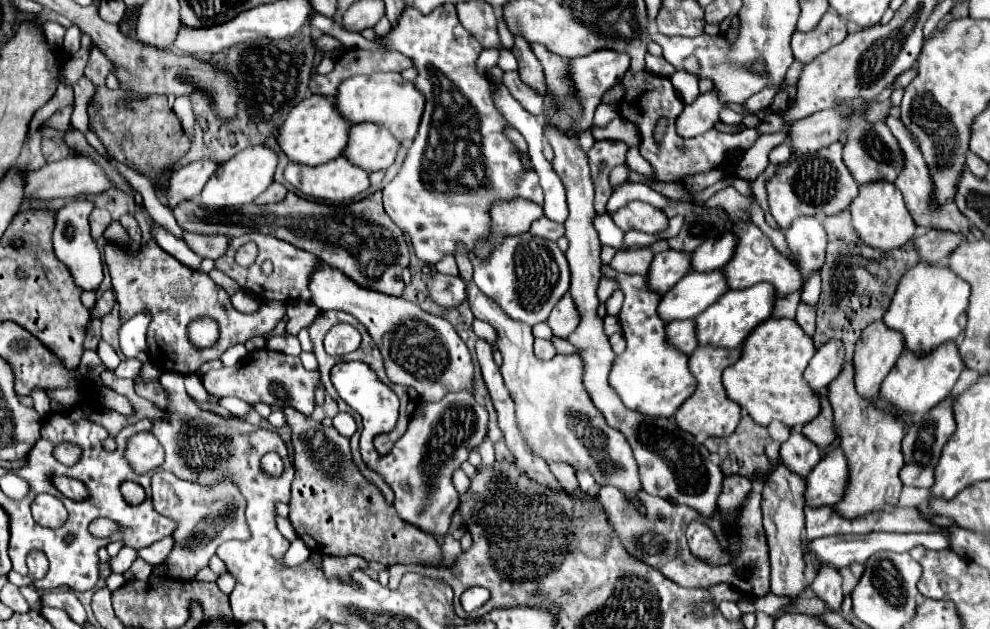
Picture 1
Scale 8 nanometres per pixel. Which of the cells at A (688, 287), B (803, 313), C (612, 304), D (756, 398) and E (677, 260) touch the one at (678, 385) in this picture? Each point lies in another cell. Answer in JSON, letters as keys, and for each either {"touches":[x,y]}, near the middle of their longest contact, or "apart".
{"A":{"touches":[657,312]},"B":"apart","C":{"touches":[623,300]},"D":"apart","E":{"touches":[649,287]}}

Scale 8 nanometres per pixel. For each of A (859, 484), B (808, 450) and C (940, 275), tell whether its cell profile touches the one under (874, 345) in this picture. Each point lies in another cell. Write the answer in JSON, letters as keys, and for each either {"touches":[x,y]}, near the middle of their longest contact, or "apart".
{"A":{"touches":[855,386]},"B":"apart","C":{"touches":[896,331]}}

